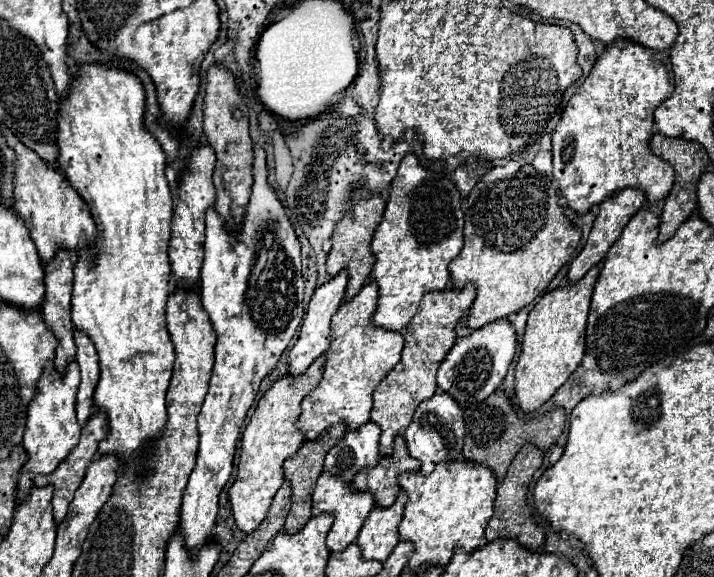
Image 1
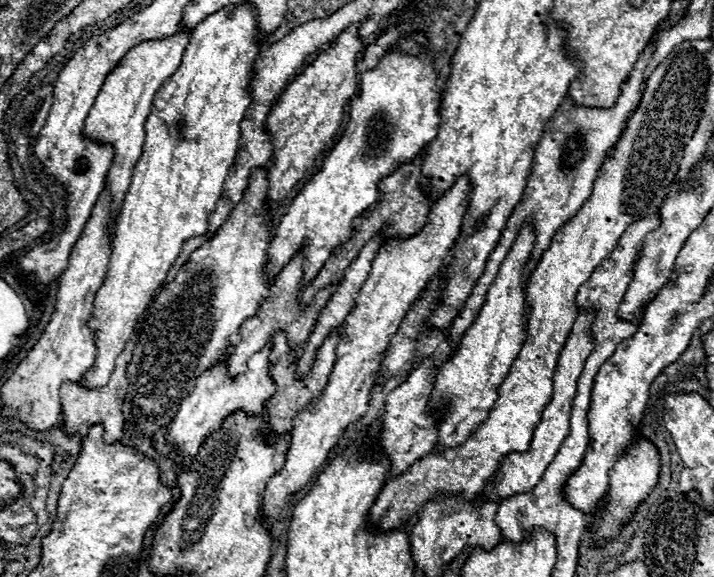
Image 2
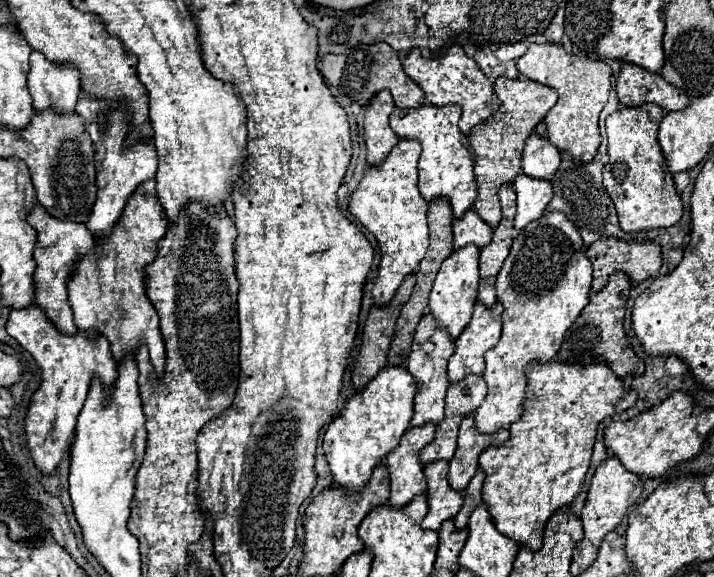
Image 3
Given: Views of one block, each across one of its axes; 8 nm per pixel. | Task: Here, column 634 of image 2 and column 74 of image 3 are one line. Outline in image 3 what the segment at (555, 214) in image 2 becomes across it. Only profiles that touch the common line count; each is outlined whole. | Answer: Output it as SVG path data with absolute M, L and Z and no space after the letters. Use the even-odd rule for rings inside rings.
M38 50L30 54L30 74L28 74L28 90L34 98L36 110L54 108L58 112L74 112L78 92L80 92L80 72L76 66L70 64L56 64L46 60L46 56Z

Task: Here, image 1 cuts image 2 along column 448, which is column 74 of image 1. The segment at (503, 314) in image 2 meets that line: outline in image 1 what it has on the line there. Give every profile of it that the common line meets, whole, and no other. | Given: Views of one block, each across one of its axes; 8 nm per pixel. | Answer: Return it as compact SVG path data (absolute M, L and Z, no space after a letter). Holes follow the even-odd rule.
M54 362L44 364L42 378L38 380L38 392L28 406L28 420L22 446L28 452L28 462L20 470L18 482L18 504L26 500L28 490L32 488L32 478L36 474L50 474L68 454L74 450L80 438L82 426L76 420L76 390L80 384L80 370L76 362L70 362L66 372L60 374L54 368Z

